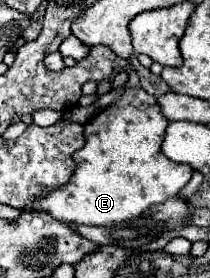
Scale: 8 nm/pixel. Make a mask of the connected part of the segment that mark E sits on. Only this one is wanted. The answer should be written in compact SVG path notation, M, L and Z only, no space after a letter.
M142 87L126 89L112 105L100 111L84 125L86 145L74 153L76 171L68 185L58 191L48 191L40 201L34 203L34 211L46 211L62 223L88 223L88 225L118 225L124 221L138 219L152 203L164 203L176 197L178 191L192 179L192 167L170 161L160 145L166 131L168 119L162 115L158 99L146 93Z

